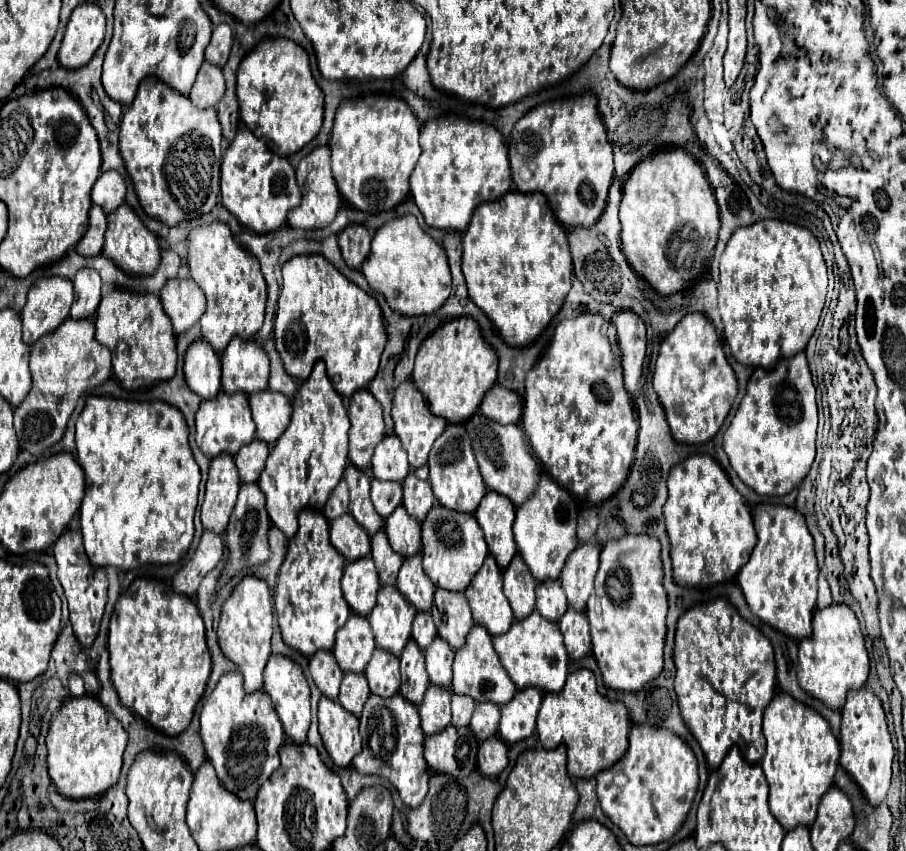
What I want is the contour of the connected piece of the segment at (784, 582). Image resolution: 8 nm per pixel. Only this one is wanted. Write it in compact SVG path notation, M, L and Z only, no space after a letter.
M759 504L753 512L757 546L749 562L739 570L737 580L745 600L755 616L775 630L805 638L811 634L811 618L817 598L817 558L813 550L813 536L807 530L805 518L791 506Z

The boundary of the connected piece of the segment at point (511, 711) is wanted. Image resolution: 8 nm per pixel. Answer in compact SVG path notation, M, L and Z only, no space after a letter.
M525 688L517 690L513 700L501 706L501 722L499 722L501 740L505 740L507 744L515 744L533 734L541 698L543 698L541 690Z

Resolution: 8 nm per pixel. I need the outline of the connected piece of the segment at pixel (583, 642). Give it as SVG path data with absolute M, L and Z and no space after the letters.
M571 606L559 620L561 634L565 638L565 648L571 658L583 658L591 650L591 636L589 636L589 620L585 618L585 612L573 610Z

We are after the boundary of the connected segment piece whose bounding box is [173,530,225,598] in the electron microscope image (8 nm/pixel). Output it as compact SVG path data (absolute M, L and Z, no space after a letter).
M205 530L193 558L187 564L183 564L173 576L173 590L177 590L177 594L193 598L197 594L201 580L221 562L223 554L225 546L221 536Z

